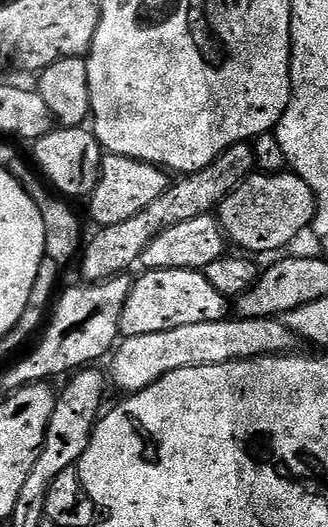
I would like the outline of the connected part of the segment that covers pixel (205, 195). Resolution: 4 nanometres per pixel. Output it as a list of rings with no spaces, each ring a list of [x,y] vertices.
[[[250,143],[229,146],[209,166],[184,175],[176,182],[168,183],[166,190],[152,202],[141,214],[96,231],[96,235],[86,243],[79,263],[81,262],[82,279],[86,283],[99,283],[109,277],[122,275],[134,263],[141,259],[145,246],[157,238],[169,226],[177,226],[177,222],[190,222],[192,218],[212,215],[225,197],[233,194],[241,182],[245,182],[256,171],[255,149]]]

